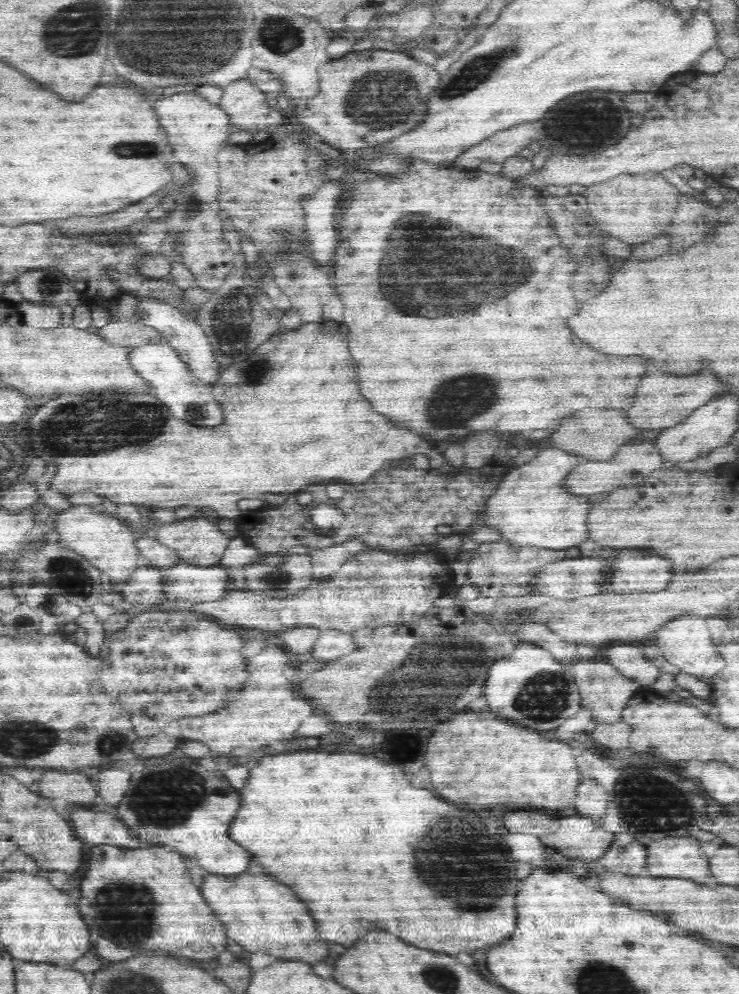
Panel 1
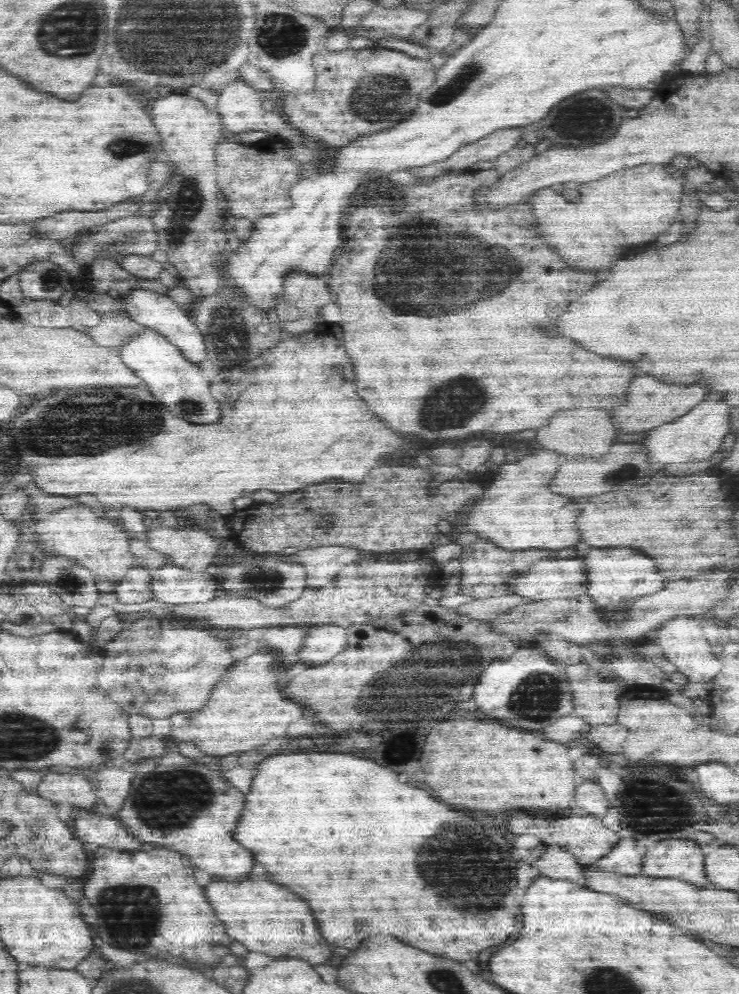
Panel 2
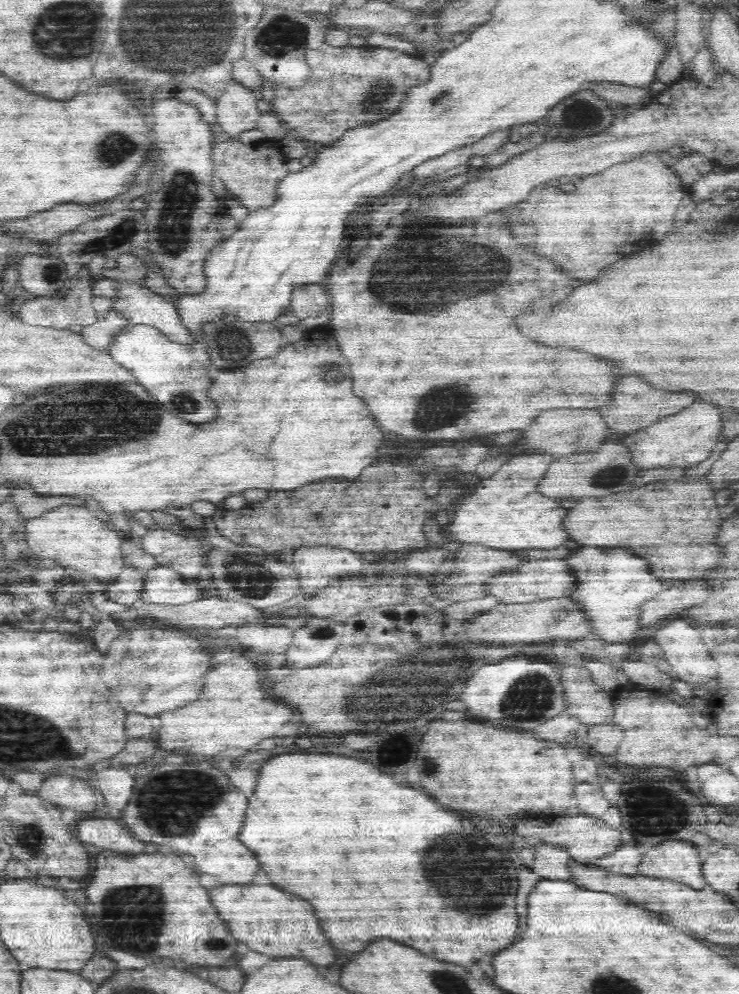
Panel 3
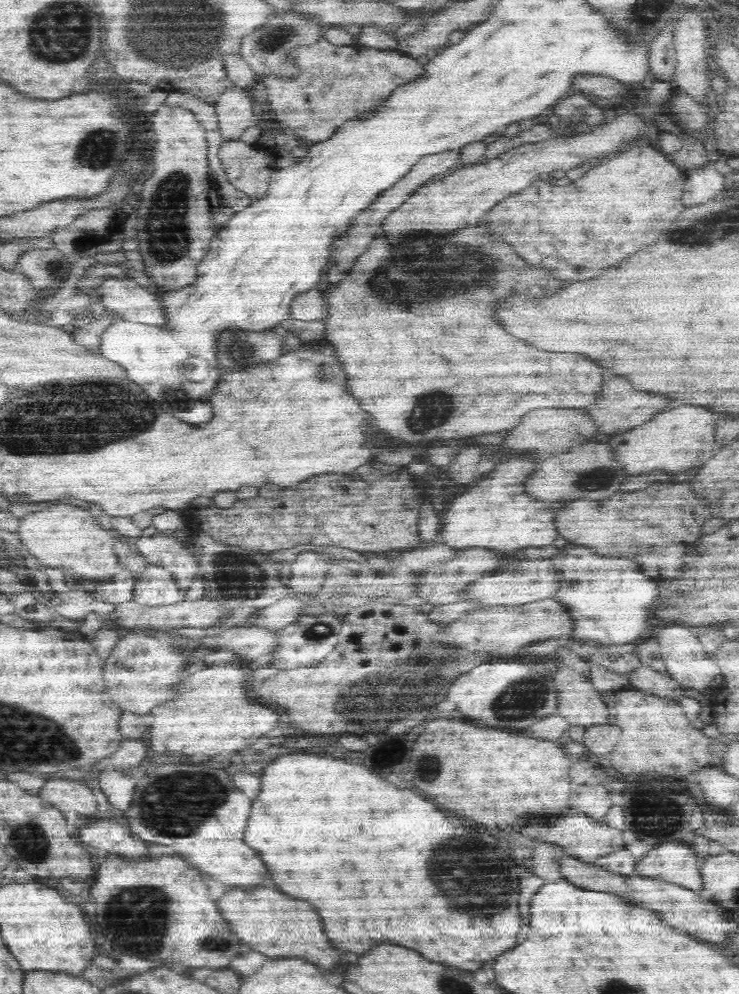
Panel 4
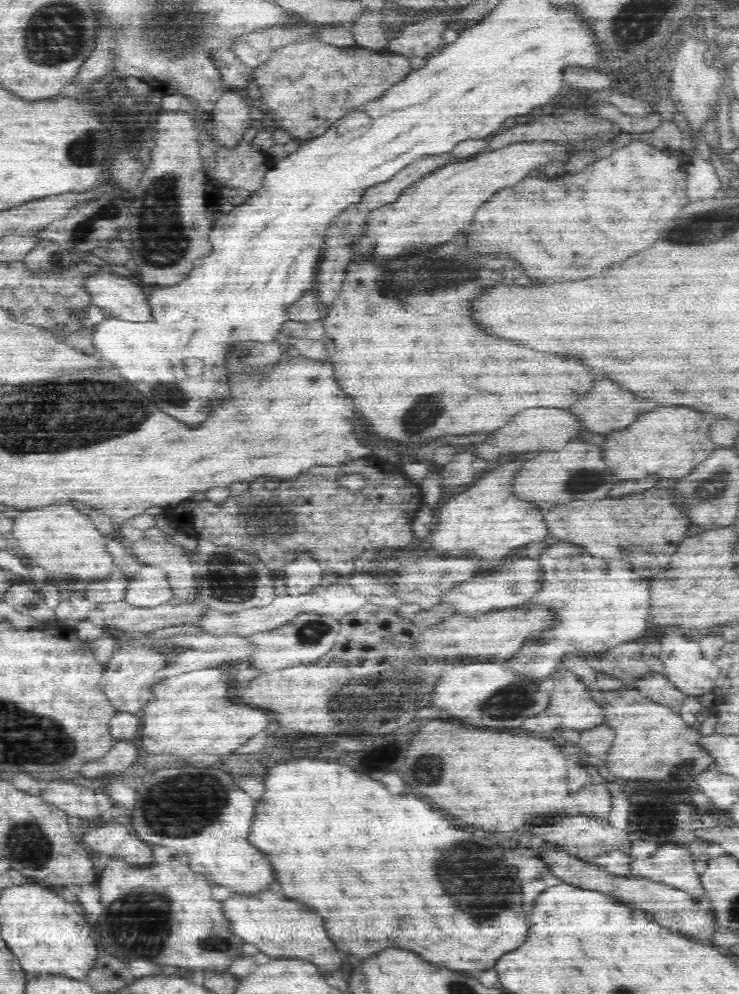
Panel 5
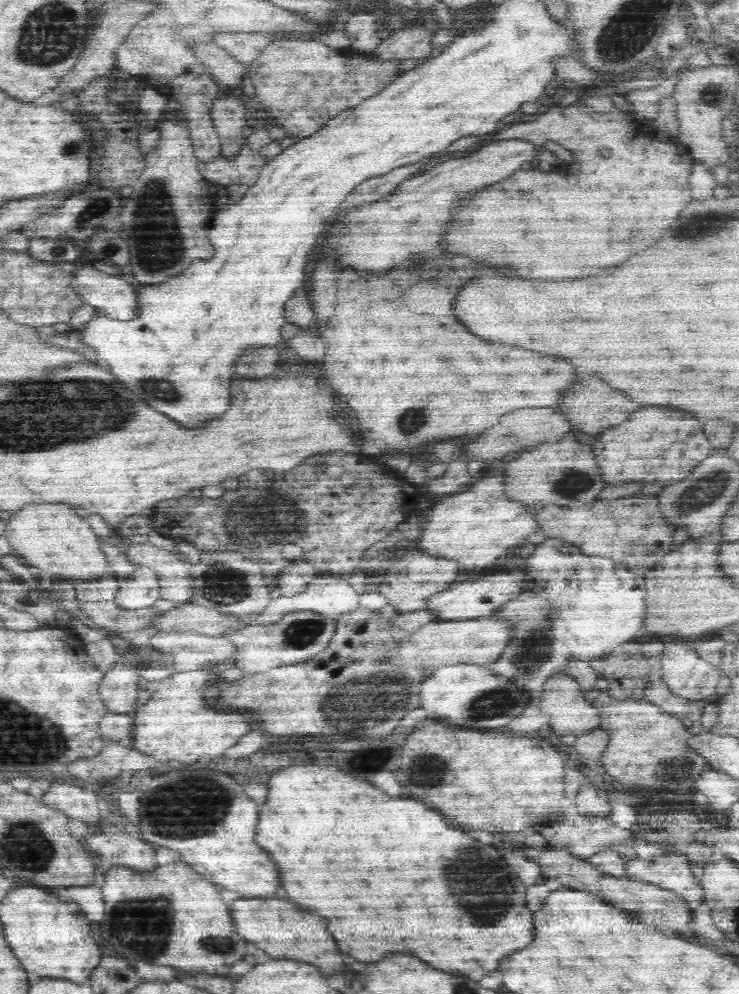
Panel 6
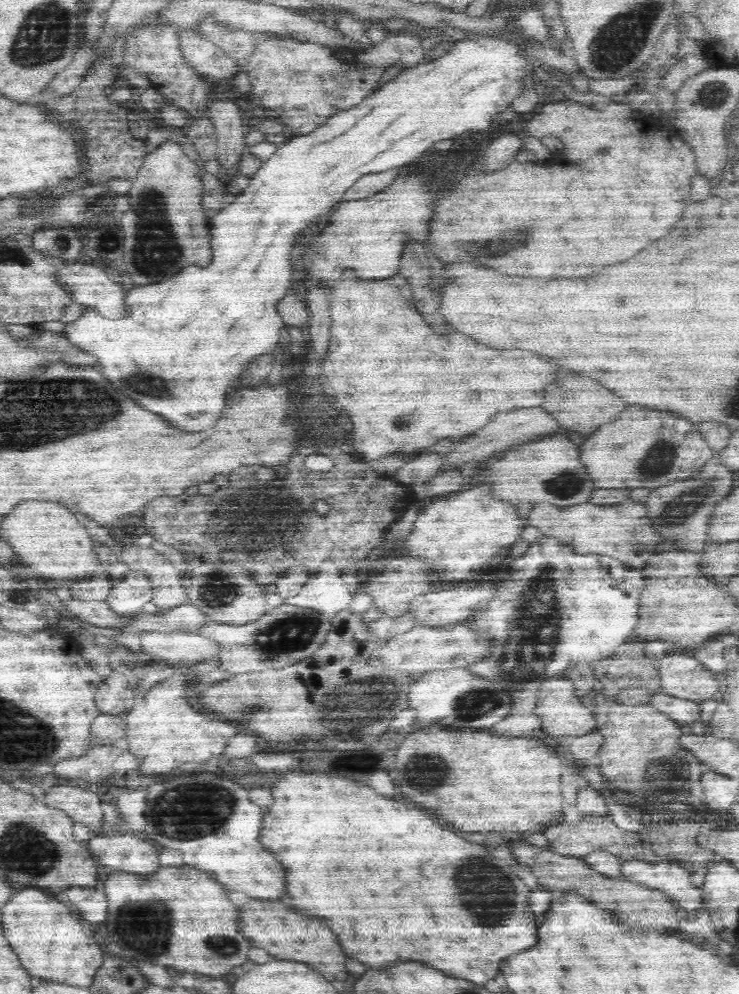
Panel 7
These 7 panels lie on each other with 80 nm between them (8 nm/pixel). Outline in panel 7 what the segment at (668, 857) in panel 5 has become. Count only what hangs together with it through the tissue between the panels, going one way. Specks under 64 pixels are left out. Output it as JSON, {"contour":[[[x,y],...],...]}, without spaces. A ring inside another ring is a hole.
{"contour":[[[624,862],[620,866],[622,878],[628,882],[636,882],[648,886],[652,890],[664,892],[670,900],[674,900],[686,916],[694,919],[696,912],[702,908],[700,890],[690,884],[690,874],[680,868],[676,862]]]}

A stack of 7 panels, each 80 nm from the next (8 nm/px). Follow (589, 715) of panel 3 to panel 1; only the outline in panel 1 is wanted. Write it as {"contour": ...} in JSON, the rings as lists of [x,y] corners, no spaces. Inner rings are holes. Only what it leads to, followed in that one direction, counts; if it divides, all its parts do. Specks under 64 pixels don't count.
{"contour":[[[576,660],[568,668],[570,668],[572,680],[576,683],[576,692],[580,693],[579,704],[582,704],[580,708],[588,709],[596,724],[614,724],[620,721],[622,709],[638,687],[624,676],[620,676],[616,668],[610,666],[608,662]]]}

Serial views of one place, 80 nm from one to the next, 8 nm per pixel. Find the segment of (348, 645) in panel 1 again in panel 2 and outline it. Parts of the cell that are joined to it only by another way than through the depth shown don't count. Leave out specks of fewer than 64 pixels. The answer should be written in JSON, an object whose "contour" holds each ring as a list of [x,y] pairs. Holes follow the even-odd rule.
{"contour":[[[308,624],[298,648],[298,660],[306,666],[330,662],[346,646],[347,629],[335,624]]]}

